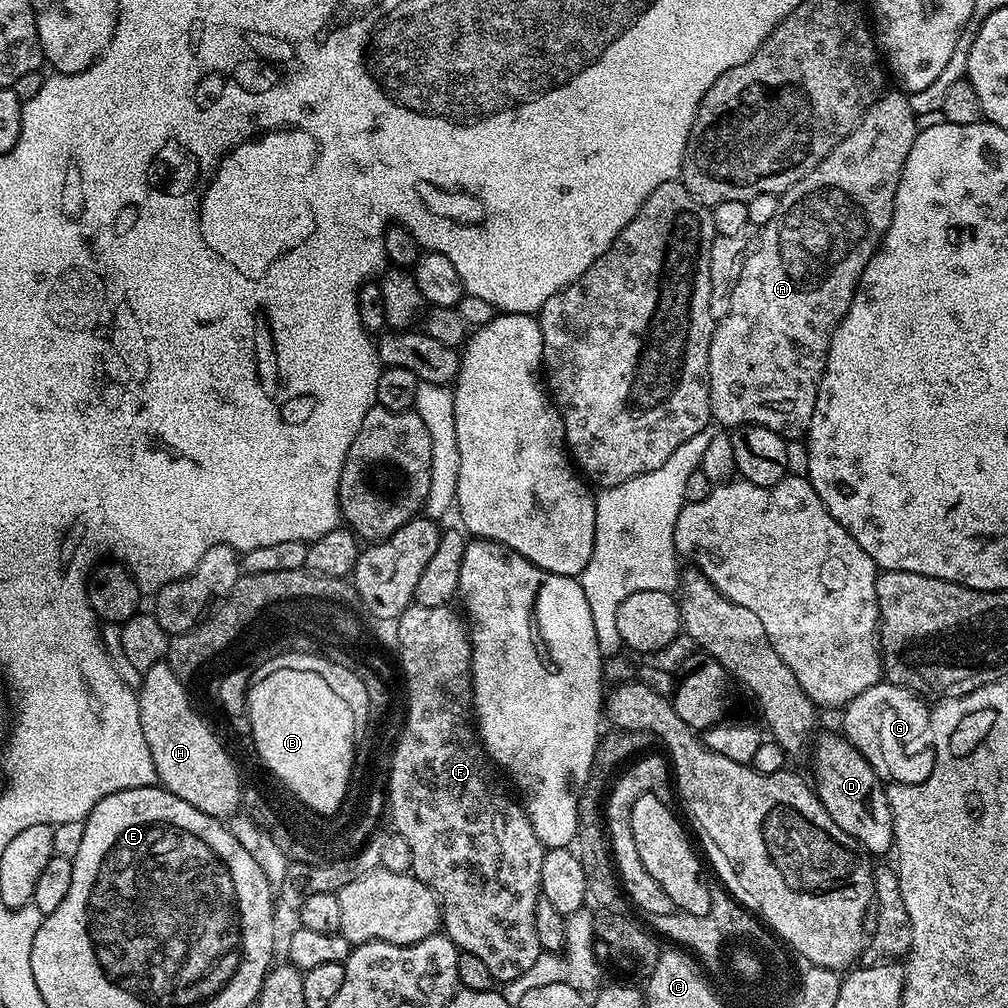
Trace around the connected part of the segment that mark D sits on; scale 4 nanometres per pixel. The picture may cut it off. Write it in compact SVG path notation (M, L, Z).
M843 735L820 736L814 740L812 752L812 772L816 775L814 779L814 791L816 797L826 806L830 818L850 834L860 844L865 852L873 857L880 856L883 852L891 853L894 848L892 839L892 815L890 814L890 802L886 791L885 781L881 780L880 775L870 766L870 762L859 750L848 741Z

